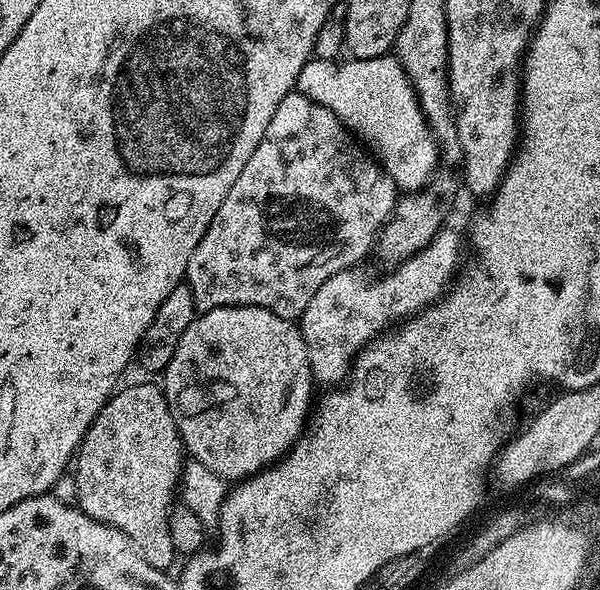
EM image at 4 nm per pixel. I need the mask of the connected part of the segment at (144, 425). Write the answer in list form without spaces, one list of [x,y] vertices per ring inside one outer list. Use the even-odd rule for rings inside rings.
[[[154,384],[119,387],[100,410],[100,414],[96,414],[76,453],[72,475],[77,482],[77,507],[82,509],[85,516],[123,532],[134,543],[134,549],[152,567],[170,570],[176,561],[176,553],[172,546],[172,534],[168,534],[168,518],[176,500],[176,489],[180,484],[183,467],[182,439],[170,413],[165,391]]]

